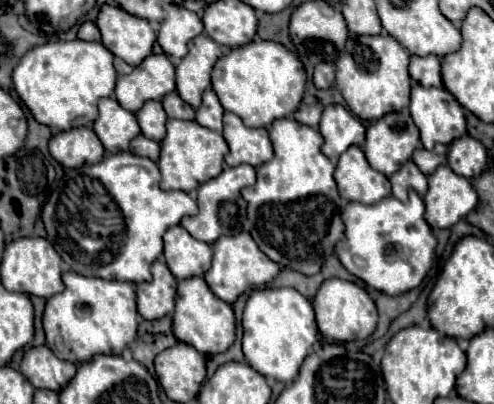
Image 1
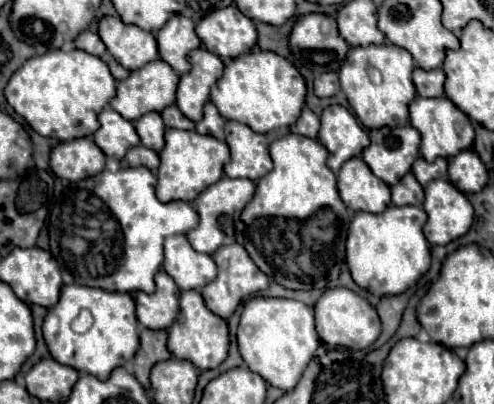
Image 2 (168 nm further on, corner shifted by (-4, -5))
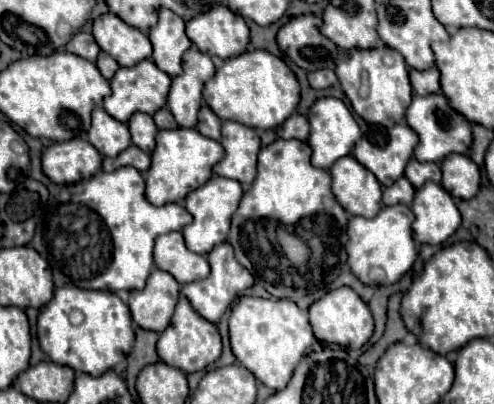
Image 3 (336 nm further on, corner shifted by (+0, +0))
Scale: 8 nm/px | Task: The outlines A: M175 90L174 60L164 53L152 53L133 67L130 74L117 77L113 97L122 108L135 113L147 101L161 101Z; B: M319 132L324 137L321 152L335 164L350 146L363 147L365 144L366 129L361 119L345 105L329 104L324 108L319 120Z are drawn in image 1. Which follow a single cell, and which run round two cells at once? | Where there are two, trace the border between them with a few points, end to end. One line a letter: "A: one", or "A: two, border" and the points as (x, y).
A: one
B: one

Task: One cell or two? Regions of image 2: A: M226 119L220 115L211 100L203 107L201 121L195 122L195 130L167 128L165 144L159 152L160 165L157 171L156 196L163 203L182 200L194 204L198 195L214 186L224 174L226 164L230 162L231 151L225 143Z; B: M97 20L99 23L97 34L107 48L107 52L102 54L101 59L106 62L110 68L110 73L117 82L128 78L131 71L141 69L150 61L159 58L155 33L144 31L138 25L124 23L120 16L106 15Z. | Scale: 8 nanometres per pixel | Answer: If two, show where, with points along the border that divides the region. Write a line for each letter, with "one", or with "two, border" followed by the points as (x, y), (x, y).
A: two, border (194, 130), (201, 134), (211, 134), (220, 140), (224, 140)
B: two, border (107, 52), (119, 62), (130, 71)

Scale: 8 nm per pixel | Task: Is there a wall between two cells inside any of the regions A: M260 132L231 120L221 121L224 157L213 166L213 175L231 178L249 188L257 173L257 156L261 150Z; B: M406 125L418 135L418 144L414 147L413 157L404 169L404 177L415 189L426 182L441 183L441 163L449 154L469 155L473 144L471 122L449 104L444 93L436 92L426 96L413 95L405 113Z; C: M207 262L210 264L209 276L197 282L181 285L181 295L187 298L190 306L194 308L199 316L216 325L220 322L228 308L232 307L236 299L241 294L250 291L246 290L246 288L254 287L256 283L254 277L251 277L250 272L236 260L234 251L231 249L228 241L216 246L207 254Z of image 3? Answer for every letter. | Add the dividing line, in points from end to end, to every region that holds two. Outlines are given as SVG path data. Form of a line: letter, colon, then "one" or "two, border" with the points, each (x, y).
A: one
B: two, border (413, 157), (419, 161), (434, 161), (439, 164)
C: one

